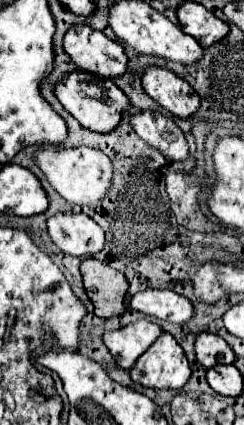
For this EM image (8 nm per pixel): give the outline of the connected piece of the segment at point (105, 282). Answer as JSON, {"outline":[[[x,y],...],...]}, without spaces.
{"outline":[[[89,258],[83,260],[81,274],[87,296],[91,298],[95,314],[99,318],[113,318],[125,314],[125,294],[129,290],[129,282],[121,272]]]}

